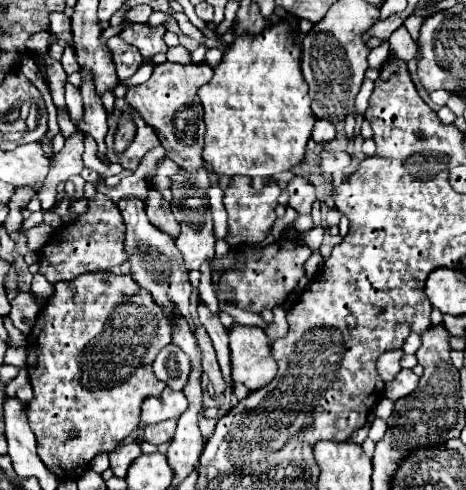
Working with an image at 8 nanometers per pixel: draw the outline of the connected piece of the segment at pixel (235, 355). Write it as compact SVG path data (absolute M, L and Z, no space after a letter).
M235 325L229 331L229 347L233 381L257 391L275 377L277 363L263 329Z

